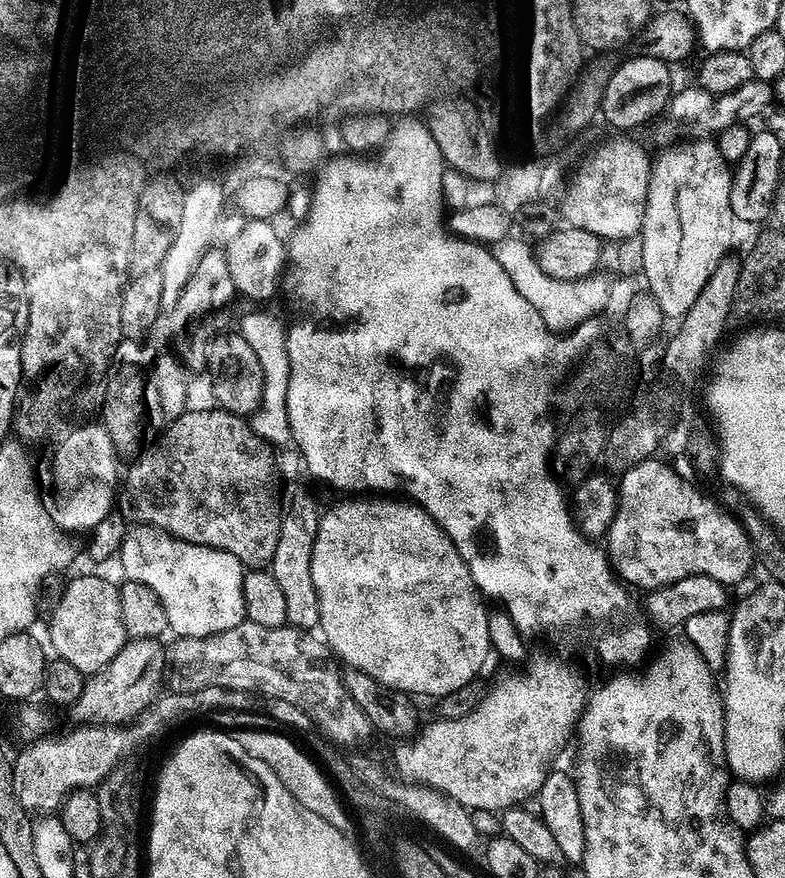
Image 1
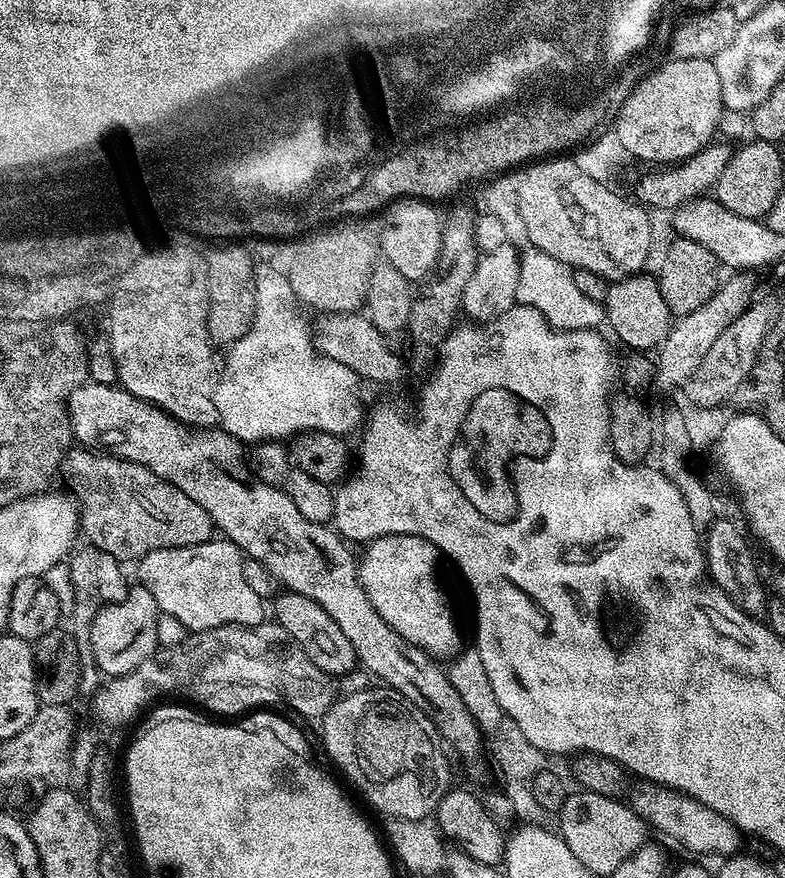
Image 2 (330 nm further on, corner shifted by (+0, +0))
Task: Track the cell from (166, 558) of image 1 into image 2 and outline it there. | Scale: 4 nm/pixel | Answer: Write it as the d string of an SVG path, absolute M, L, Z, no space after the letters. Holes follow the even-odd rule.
M213 538L205 544L182 546L181 548L159 548L150 554L140 557L135 565L140 575L139 583L150 594L154 594L154 602L158 602L161 612L170 614L188 628L189 633L205 632L211 628L221 628L227 624L241 624L243 628L253 628L255 624L265 623L265 601L246 582L242 574L245 555L240 547L223 538Z

